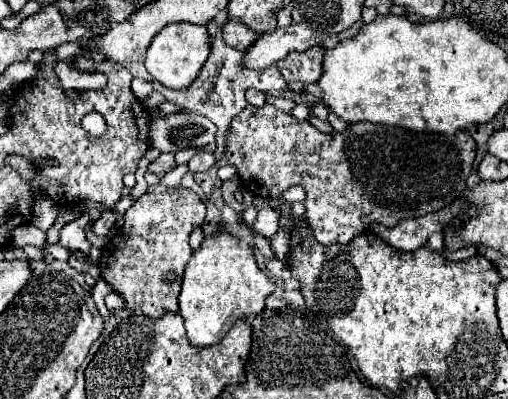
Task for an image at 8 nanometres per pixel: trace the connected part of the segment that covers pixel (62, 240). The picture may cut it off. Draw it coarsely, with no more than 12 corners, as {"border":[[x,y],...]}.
{"border":[[84,214],[65,224],[59,234],[59,244],[67,250],[83,250],[86,264],[91,244],[85,238],[89,223]]}

